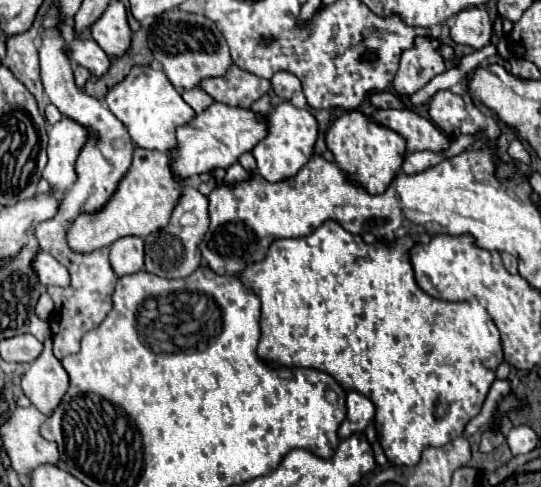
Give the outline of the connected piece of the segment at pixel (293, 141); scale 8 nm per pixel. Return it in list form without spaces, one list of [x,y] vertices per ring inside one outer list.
[[[290,101],[280,103],[276,109],[268,113],[268,137],[262,139],[252,149],[252,155],[258,163],[258,173],[270,183],[294,177],[310,161],[314,153],[316,135],[318,135],[318,123],[310,111],[298,109]]]

